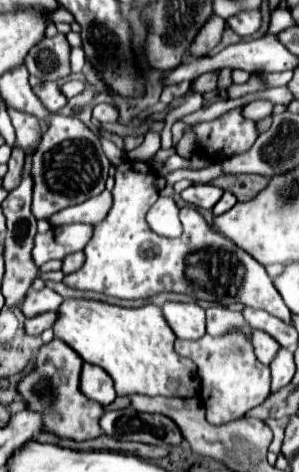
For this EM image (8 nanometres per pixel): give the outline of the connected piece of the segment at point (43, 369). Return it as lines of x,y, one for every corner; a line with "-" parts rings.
53,338
49,344
43,344
37,354
35,370
29,372
17,386
21,398
27,402
31,410
43,412
45,428
61,438
73,438
77,442
91,440
101,434
99,418
103,414
103,406
99,402
87,400
79,390
79,374
83,360
75,350
63,344
59,338

